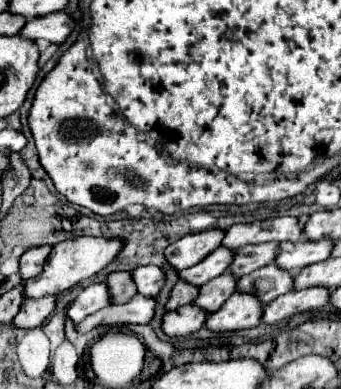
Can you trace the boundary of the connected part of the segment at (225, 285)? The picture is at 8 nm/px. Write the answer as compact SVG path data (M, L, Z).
M229 272L221 274L219 278L213 278L211 282L203 284L199 288L199 296L197 296L195 304L205 308L207 312L217 312L223 306L223 302L235 292L235 284L237 284L237 280Z

